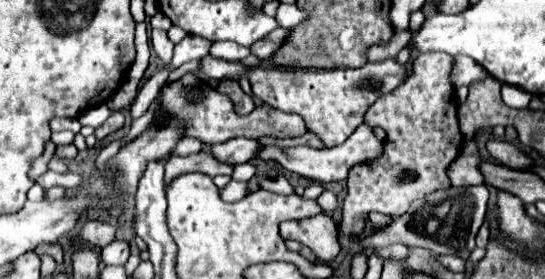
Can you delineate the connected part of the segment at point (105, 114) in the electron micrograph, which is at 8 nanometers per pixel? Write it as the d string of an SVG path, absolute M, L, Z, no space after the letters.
M99 104L99 106L93 106L89 110L85 110L81 116L79 116L79 122L83 126L91 126L91 128L99 128L107 118L111 116L111 110L107 104Z

